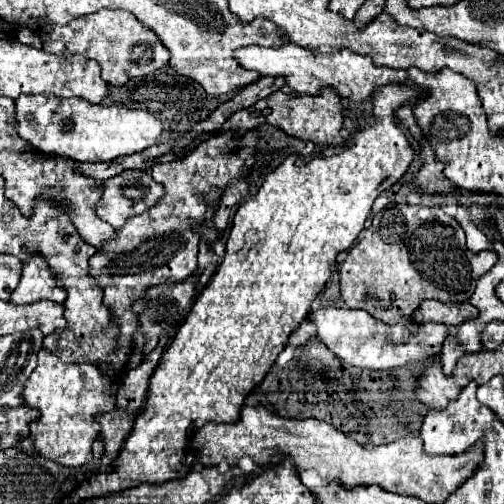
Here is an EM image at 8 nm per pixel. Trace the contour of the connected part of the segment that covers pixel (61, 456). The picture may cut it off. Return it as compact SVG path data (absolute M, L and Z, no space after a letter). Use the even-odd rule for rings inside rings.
M41 350L39 364L23 390L25 404L41 412L41 418L29 424L35 452L61 466L79 468L89 464L93 458L91 444L101 432L95 416L115 408L117 390L119 386L103 376L95 364L65 364L49 350Z

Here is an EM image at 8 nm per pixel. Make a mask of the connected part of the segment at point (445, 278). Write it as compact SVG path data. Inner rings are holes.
M397 204L381 212L381 228L365 228L359 242L347 250L347 258L339 270L341 296L347 308L363 308L369 312L397 308L403 316L409 316L423 300L449 304L469 302L477 278L491 270L495 262L495 252L469 252L463 228L439 206L411 208L409 204Z

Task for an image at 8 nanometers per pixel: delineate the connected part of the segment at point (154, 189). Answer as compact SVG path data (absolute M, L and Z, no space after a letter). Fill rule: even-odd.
M125 170L123 174L105 180L105 190L97 206L97 216L113 228L123 226L127 218L143 214L163 198L165 188L157 184L147 172Z

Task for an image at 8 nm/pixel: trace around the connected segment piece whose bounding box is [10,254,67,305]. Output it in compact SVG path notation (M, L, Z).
M33 254L23 264L23 274L19 286L13 290L10 302L17 305L37 302L37 300L55 300L65 302L67 292L59 286L57 276L49 270L49 264L41 254Z

